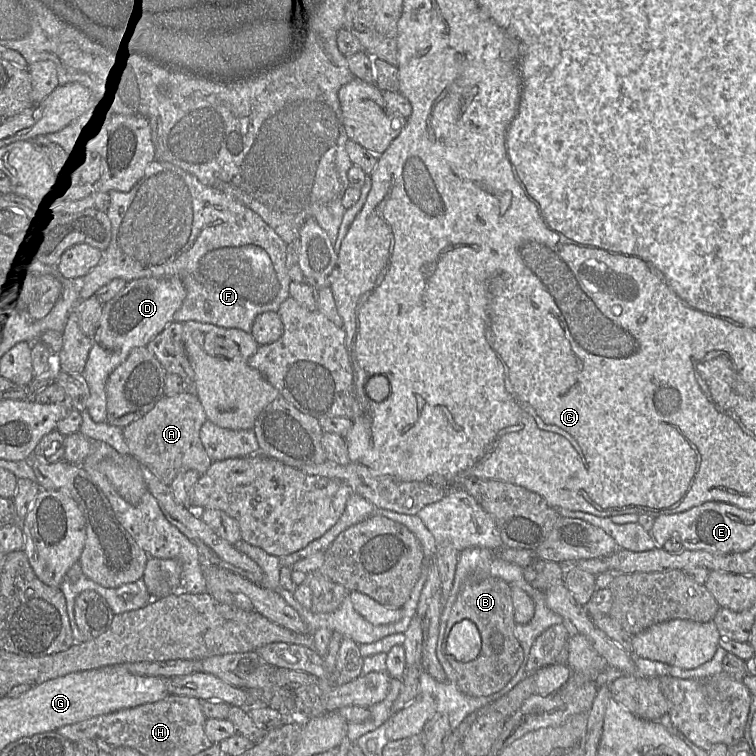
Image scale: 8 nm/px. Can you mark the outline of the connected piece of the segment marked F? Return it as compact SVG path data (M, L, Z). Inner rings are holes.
M153 161L144 171L144 176L129 192L110 191L110 205L107 216L111 221L112 239L106 251L102 252L102 258L80 282L80 299L87 300L103 286L112 280L120 278L127 282L140 278L179 278L186 290L186 297L181 307L175 312L173 320L179 323L197 321L213 324L222 328L240 329L251 333L255 318L267 311L278 313L281 304L290 297L289 286L292 282L286 267L287 244L284 240L253 210L235 200L224 192L202 184L195 176L181 168L166 162Z

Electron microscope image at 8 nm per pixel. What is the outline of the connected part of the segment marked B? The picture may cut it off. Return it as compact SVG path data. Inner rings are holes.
M485 572L468 575L460 587L452 606L444 636L452 627L468 619L474 623L481 637L481 650L476 659L467 663L450 661L457 677L457 686L465 695L486 697L499 692L516 675L523 663L524 651L515 637L514 607L510 585L501 578L491 577Z

